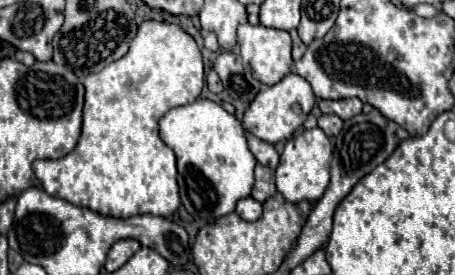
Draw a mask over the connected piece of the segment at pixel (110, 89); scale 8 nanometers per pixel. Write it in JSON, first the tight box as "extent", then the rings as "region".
{"extent":[32,20,204,216],"region":[[[146,20],[138,26],[138,34],[130,42],[130,50],[116,62],[104,66],[84,80],[86,102],[82,136],[76,148],[58,160],[36,160],[32,170],[44,192],[72,202],[74,206],[90,208],[102,216],[170,216],[180,206],[176,184],[176,156],[158,136],[158,120],[170,108],[194,102],[204,86],[204,64],[196,42],[176,24]]]}

